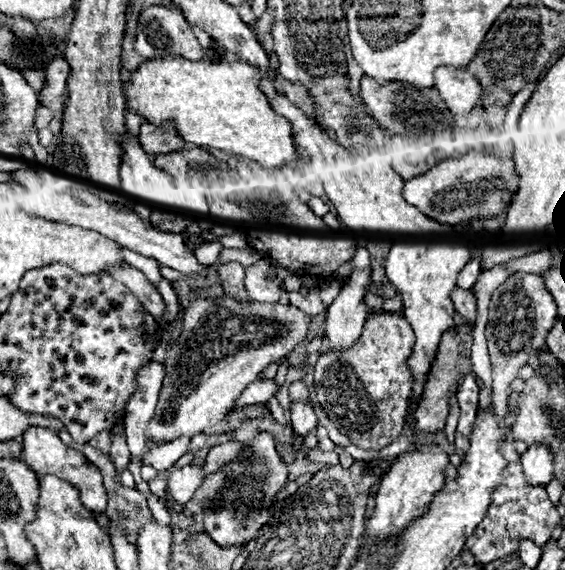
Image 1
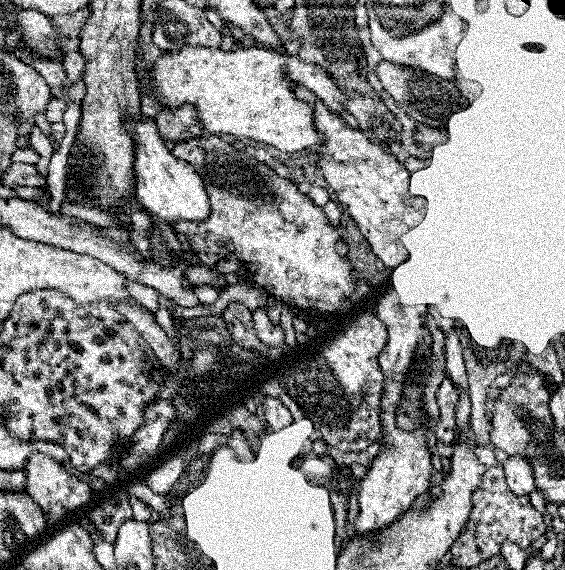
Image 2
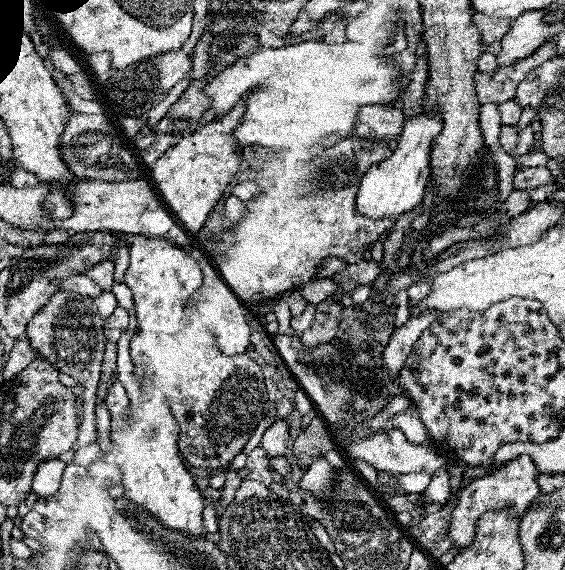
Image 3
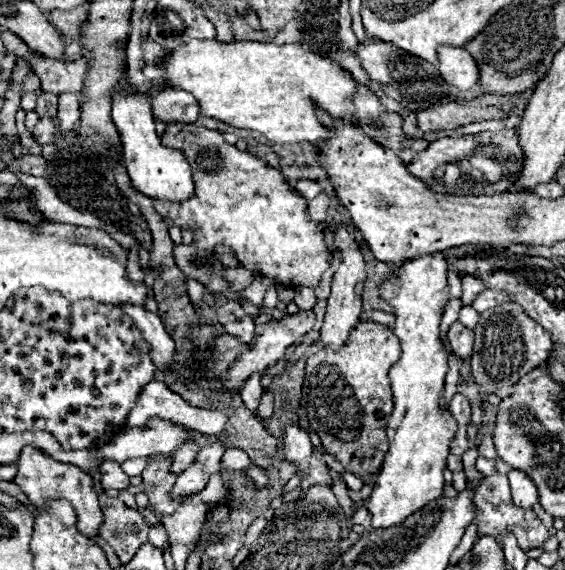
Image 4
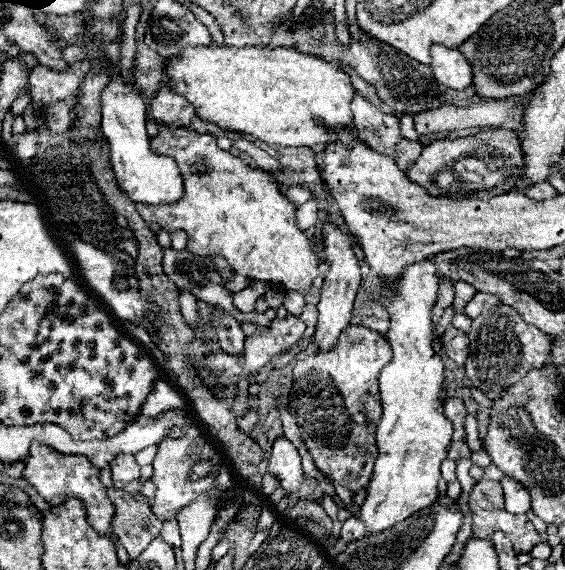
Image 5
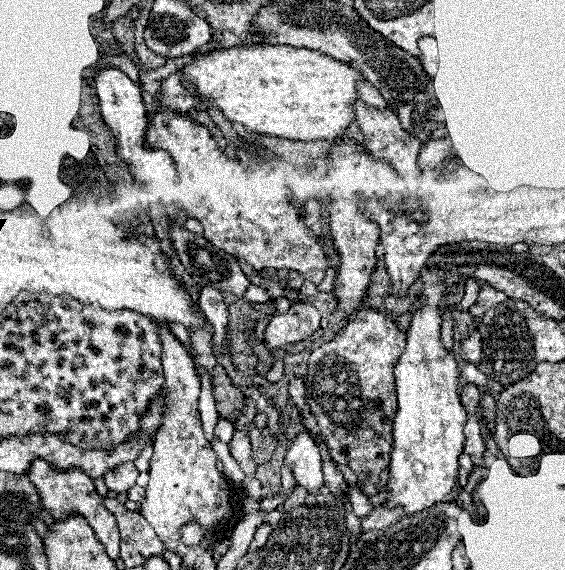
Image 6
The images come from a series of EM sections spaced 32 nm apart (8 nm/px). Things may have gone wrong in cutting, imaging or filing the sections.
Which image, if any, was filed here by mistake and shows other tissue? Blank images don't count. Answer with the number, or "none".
none

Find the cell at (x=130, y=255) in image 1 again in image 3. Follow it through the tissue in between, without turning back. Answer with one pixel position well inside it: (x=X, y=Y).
(x=421, y=289)

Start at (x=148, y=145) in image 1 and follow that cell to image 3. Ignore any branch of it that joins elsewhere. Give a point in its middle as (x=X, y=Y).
(x=379, y=122)

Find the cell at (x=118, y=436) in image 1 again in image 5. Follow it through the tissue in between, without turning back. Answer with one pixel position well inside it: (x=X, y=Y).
(x=124, y=469)

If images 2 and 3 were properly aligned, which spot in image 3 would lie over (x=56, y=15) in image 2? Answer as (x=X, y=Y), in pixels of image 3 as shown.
(x=507, y=17)

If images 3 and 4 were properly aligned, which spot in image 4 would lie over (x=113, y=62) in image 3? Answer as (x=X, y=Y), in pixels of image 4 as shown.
(x=437, y=56)

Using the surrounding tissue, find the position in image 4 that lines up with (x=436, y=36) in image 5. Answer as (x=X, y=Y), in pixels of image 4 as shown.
(x=439, y=33)

